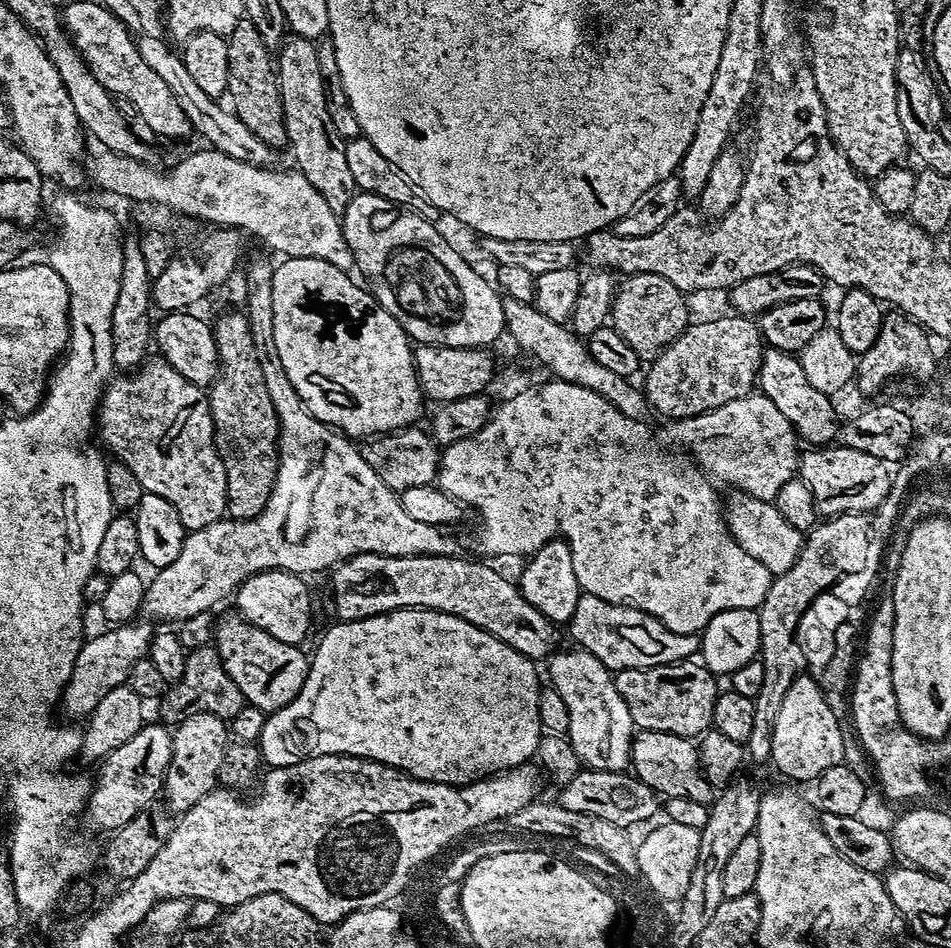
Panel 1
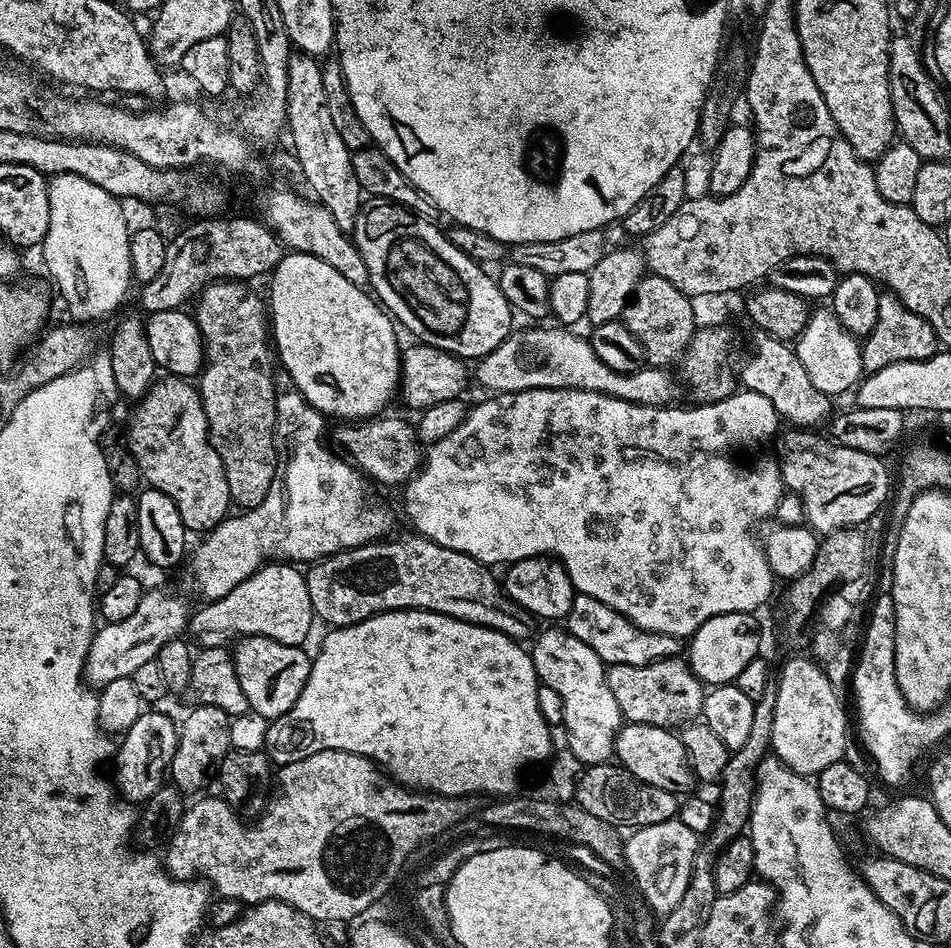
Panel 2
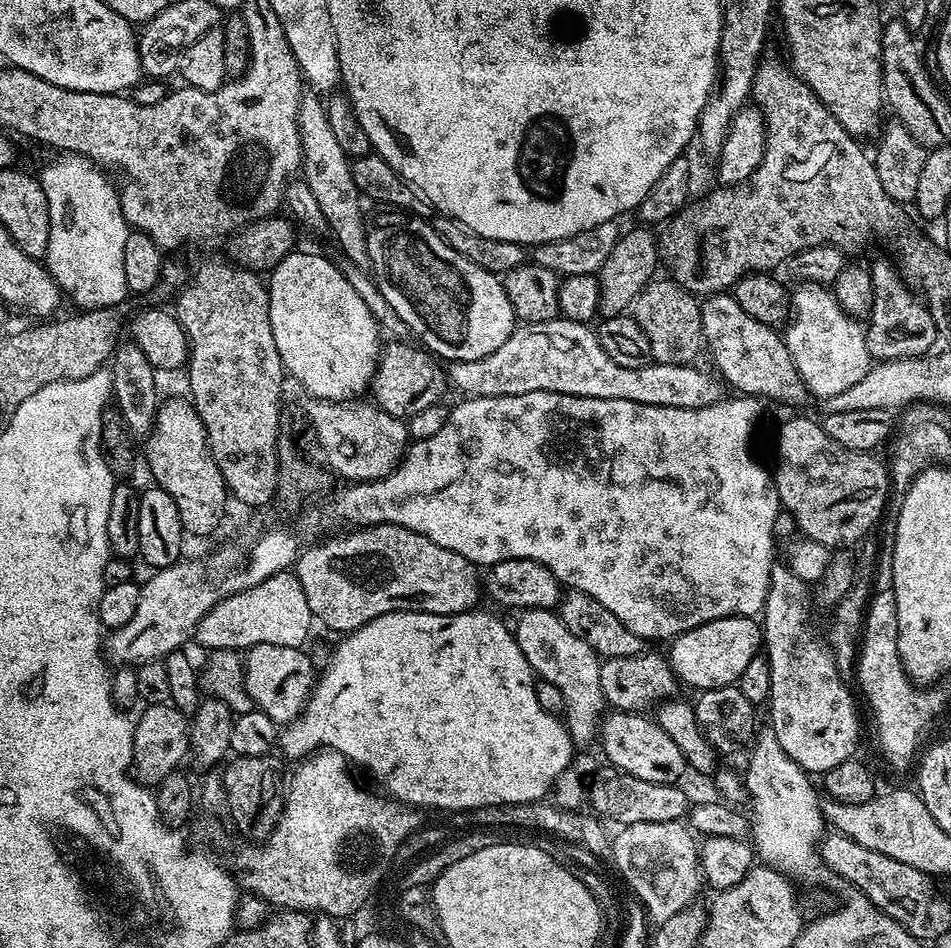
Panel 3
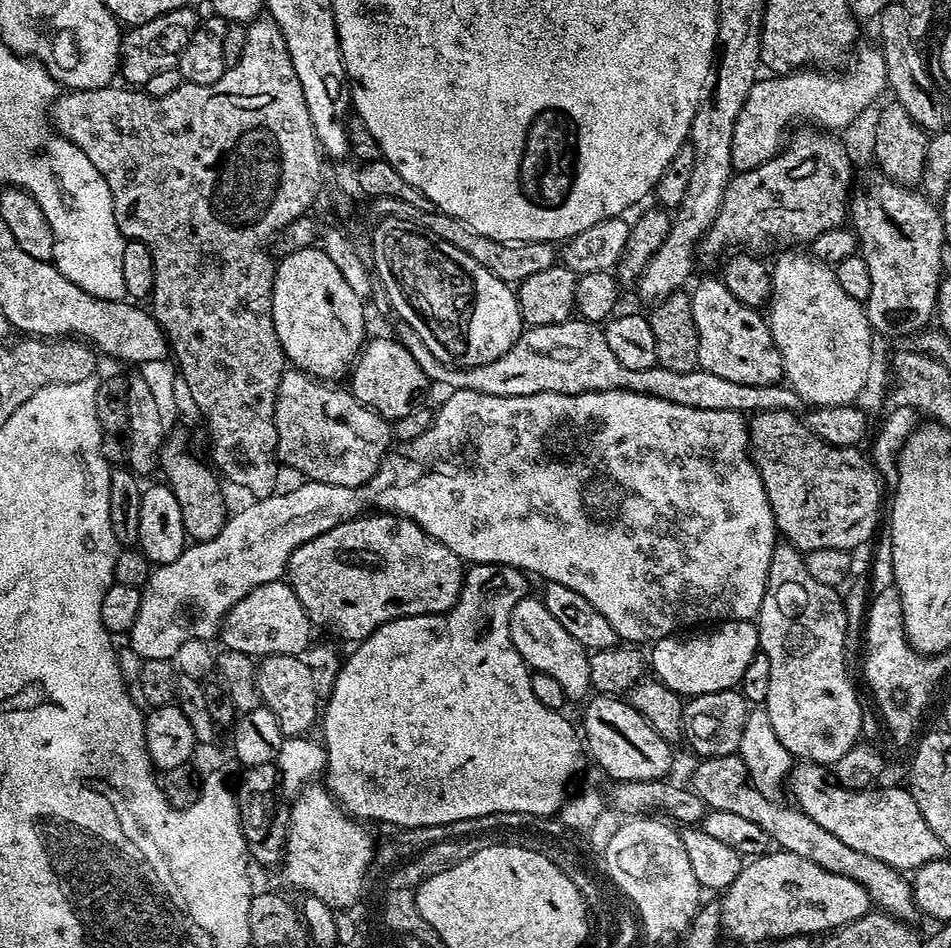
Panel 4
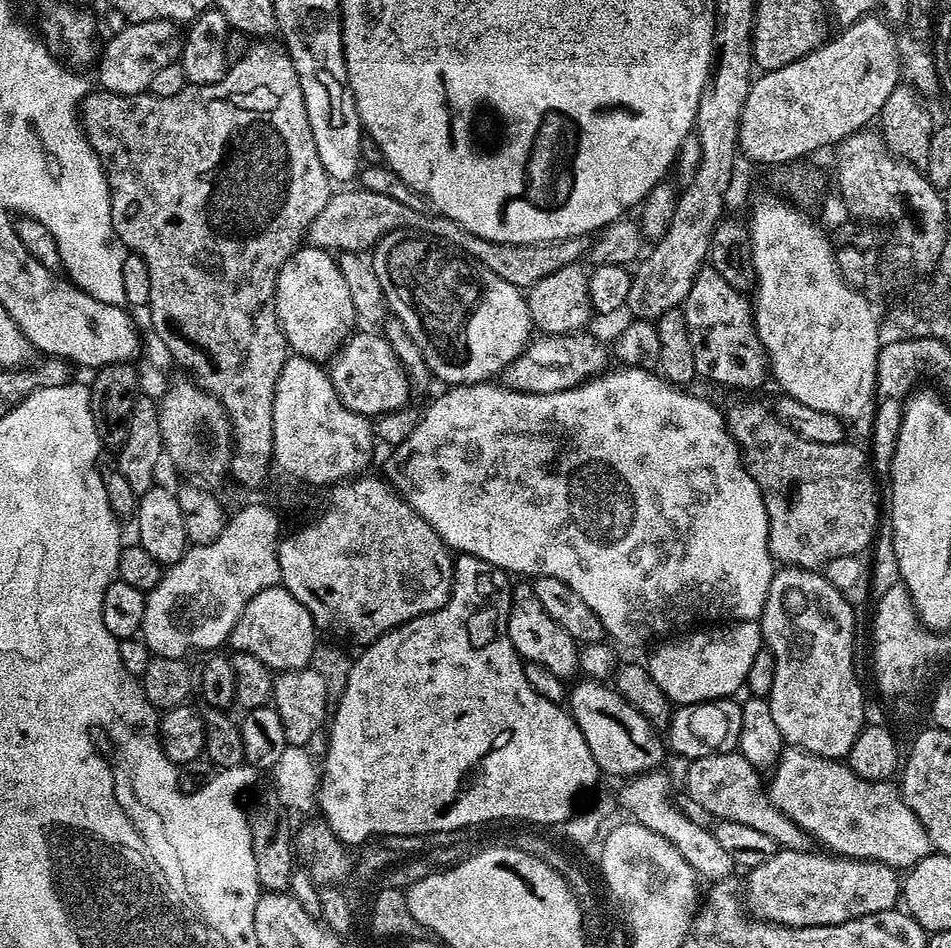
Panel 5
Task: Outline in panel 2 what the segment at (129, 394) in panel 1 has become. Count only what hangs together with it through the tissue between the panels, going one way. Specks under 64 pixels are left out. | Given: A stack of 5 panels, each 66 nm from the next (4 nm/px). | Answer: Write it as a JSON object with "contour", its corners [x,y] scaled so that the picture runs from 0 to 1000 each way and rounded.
{"contour":[[[193,399],[165,400],[142,430],[132,467],[145,487],[148,503],[185,531],[199,562],[222,561],[241,543],[244,522],[233,483],[219,463],[217,432],[207,406]]]}

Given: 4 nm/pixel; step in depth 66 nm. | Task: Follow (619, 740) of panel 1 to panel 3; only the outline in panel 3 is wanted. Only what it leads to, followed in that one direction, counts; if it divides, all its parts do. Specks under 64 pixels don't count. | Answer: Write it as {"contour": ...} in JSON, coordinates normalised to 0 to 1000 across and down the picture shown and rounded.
{"contour":[[[552,642],[540,658],[540,670],[546,684],[557,698],[560,710],[569,717],[583,719],[591,731],[594,768],[603,786],[616,789],[628,780],[637,742],[631,724],[632,695],[612,673],[596,665],[588,649],[580,643]]]}

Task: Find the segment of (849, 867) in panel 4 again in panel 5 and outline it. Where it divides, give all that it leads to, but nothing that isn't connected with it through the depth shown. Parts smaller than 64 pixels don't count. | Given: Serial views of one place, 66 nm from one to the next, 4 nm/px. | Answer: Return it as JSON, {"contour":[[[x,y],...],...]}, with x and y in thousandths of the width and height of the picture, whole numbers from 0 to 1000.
{"contour":[[[776,791],[734,800],[722,809],[718,834],[730,842],[730,846],[747,854],[754,866],[780,867],[780,871],[789,871],[800,880],[807,880],[821,896],[830,899],[849,899],[855,893],[854,883],[826,859],[822,859],[818,850],[814,850],[807,834],[798,827],[800,815],[789,804],[784,804],[782,796]]]}

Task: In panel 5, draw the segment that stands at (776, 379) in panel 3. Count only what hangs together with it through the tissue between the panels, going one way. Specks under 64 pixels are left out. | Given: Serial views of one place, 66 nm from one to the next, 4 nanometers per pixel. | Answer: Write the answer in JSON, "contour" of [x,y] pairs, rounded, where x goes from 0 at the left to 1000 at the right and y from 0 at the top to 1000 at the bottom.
{"contour":[[[747,281],[734,285],[717,328],[730,365],[730,386],[738,402],[750,401],[766,409],[799,409],[810,401],[808,372],[795,351],[793,325],[783,309],[772,306]]]}

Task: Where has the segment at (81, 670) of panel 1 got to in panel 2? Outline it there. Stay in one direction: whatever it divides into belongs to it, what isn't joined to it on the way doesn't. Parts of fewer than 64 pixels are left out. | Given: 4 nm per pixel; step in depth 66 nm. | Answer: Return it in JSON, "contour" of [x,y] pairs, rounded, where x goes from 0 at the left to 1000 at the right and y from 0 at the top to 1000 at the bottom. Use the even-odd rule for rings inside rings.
{"contour":[[[152,623],[145,643],[128,656],[106,657],[100,664],[88,699],[88,716],[94,723],[108,724],[126,715],[139,714],[145,703],[164,694],[166,686],[175,677],[186,674],[197,664],[200,640],[189,629],[181,624]],[[106,661],[106,662],[105,662]]]}

